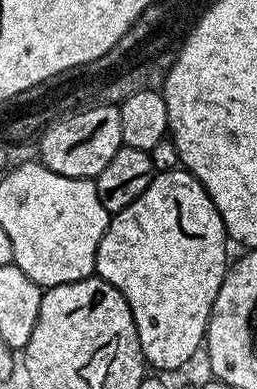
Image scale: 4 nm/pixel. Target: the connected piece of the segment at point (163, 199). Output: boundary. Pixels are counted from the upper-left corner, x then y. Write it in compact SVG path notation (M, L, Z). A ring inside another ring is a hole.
M183 167L156 173L150 187L146 187L130 207L122 207L122 211L111 214L102 243L98 243L95 276L113 285L126 299L134 315L145 362L156 368L153 370L180 369L199 349L201 352L214 299L218 299L218 291L230 268L228 245L230 238L224 230L222 215L218 215L202 183Z

